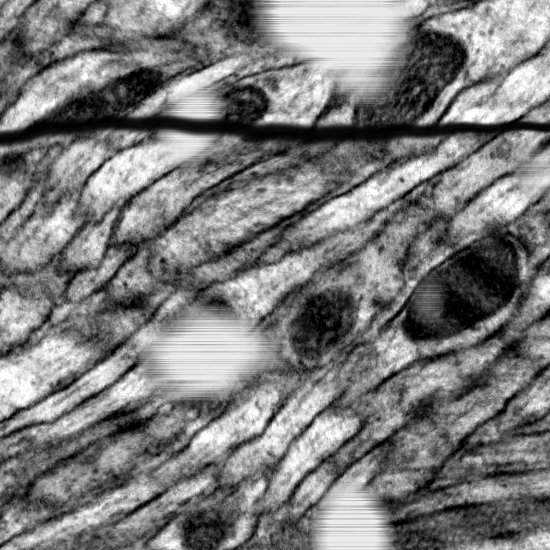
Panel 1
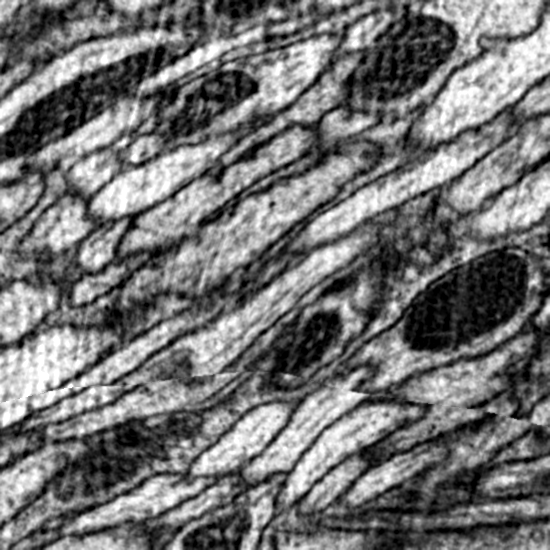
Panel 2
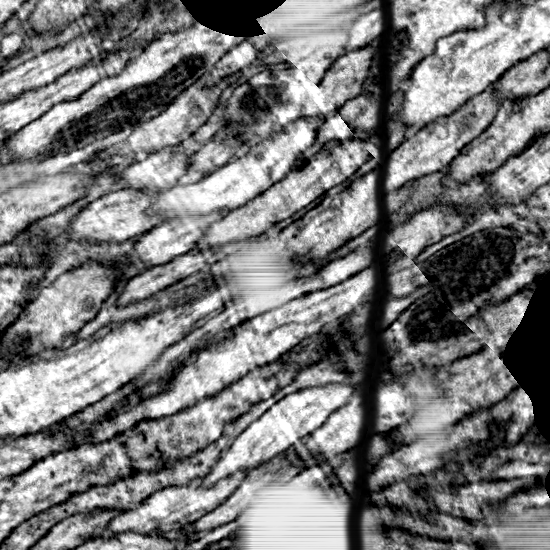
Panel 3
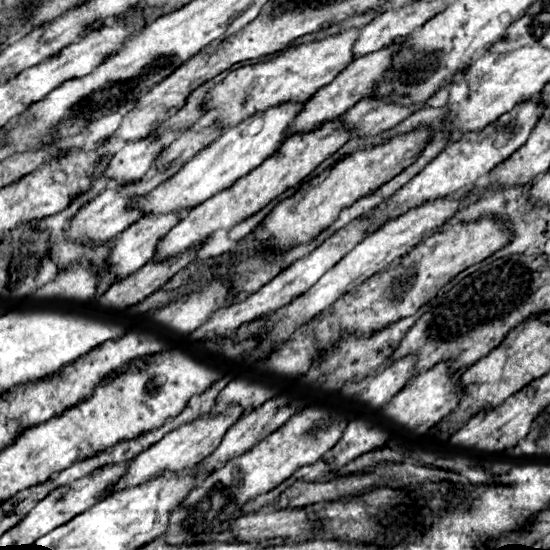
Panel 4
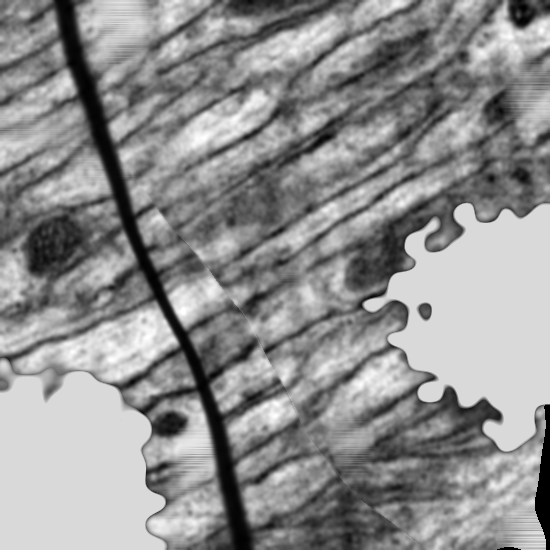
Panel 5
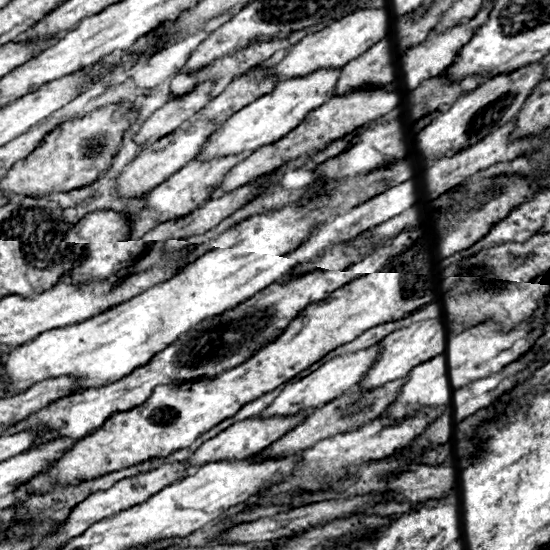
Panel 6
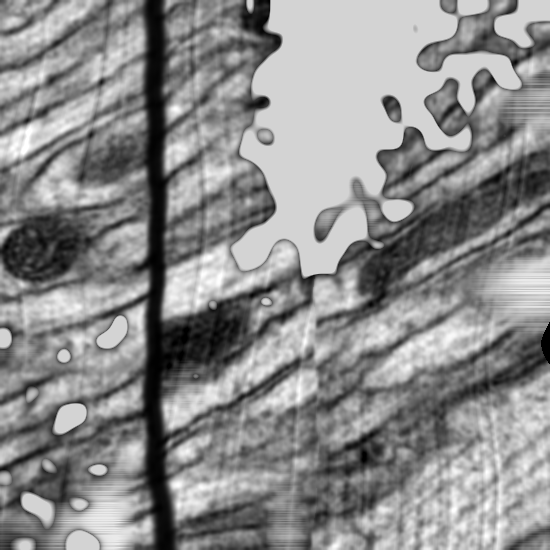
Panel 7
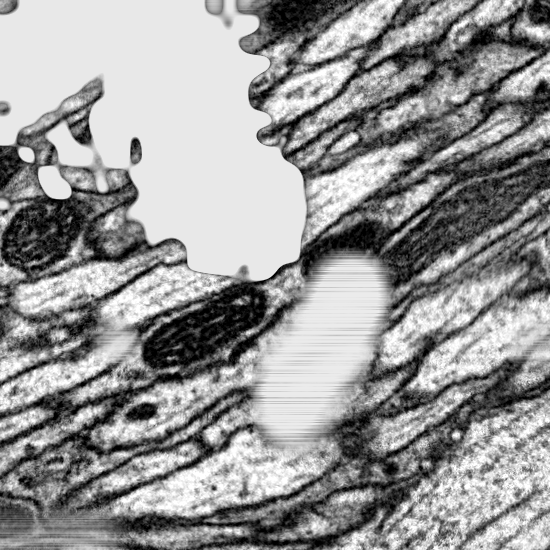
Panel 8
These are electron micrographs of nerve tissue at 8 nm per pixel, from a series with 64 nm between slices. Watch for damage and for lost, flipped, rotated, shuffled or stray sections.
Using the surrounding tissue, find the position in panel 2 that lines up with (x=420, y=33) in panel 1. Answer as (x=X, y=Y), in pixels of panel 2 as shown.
(x=409, y=14)

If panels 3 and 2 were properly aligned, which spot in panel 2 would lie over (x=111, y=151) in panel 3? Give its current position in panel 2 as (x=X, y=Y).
(x=71, y=141)

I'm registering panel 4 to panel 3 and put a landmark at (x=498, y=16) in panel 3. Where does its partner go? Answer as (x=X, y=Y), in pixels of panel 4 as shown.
(x=535, y=34)

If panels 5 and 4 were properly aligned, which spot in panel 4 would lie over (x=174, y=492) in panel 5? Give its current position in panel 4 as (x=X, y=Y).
(x=151, y=464)

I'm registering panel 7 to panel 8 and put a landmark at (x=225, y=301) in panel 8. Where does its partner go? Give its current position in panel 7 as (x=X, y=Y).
(x=215, y=316)

